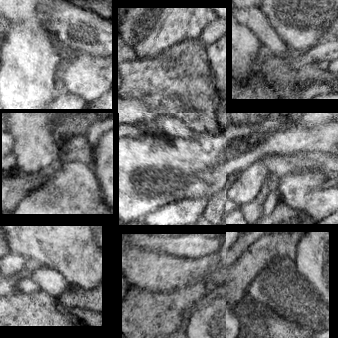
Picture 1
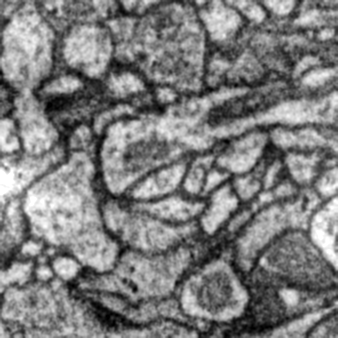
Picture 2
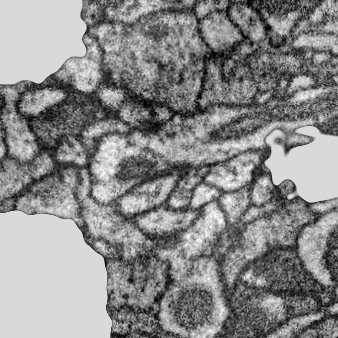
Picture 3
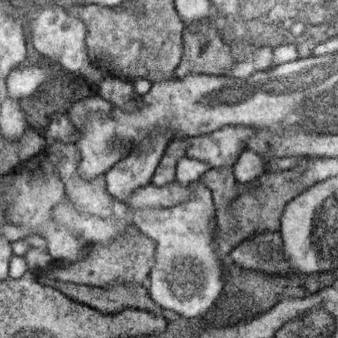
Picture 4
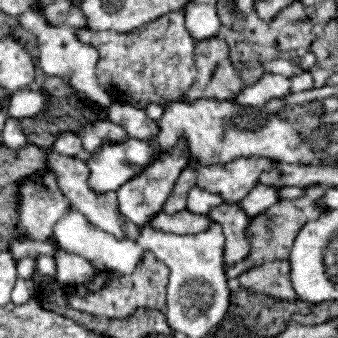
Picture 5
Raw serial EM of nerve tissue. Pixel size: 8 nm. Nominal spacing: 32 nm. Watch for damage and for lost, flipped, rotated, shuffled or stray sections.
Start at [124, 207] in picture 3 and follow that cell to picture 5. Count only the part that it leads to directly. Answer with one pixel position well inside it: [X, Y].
[148, 193]

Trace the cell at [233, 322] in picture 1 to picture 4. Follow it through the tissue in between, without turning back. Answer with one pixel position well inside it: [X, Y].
[187, 279]

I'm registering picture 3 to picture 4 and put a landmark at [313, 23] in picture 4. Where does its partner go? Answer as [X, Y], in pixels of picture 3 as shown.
[335, 54]

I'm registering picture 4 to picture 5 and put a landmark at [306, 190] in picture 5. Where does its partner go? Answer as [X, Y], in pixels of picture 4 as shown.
[295, 162]

